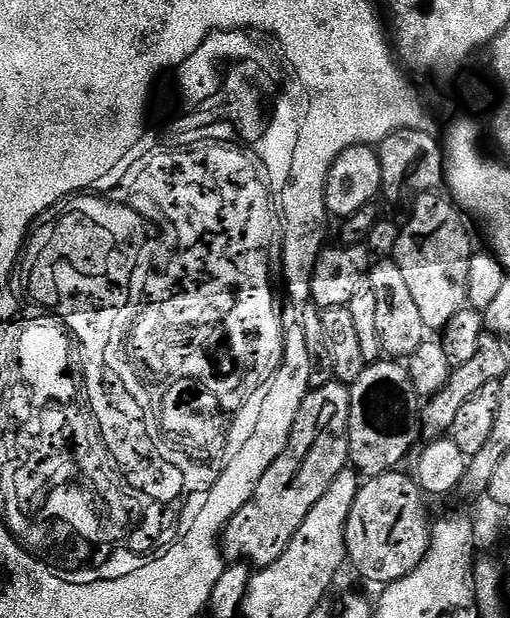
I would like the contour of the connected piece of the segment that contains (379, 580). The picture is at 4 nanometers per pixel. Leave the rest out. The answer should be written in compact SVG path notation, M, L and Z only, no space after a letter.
M401 472L368 478L355 495L355 503L351 503L351 515L347 515L345 556L348 564L354 565L359 576L374 581L377 587L411 575L429 550L431 517L425 514L426 498L416 480Z

